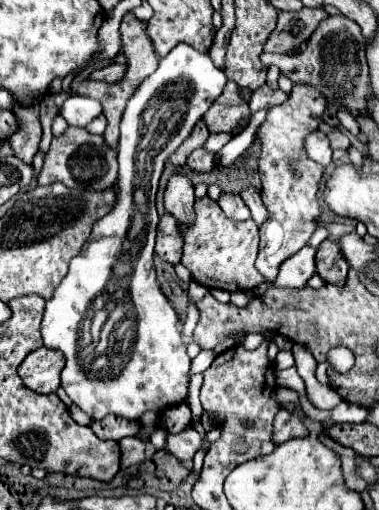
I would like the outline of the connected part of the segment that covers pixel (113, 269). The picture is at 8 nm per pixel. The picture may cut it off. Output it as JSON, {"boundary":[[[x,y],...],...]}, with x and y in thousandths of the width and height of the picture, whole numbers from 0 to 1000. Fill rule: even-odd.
{"boundary":[[[475,82],[422,114],[417,133],[354,180],[322,227],[311,275],[317,337],[306,353],[306,400],[280,424],[253,431],[211,502],[179,518],[169,549],[153,557],[142,580],[121,592],[111,627],[116,678],[148,682],[174,698],[164,761],[153,761],[148,773],[179,800],[195,788],[243,824],[269,824],[280,812],[369,824],[380,808],[427,808],[459,792],[485,788],[485,776],[496,773],[501,710],[491,694],[491,671],[470,639],[470,616],[412,553],[406,467],[422,431],[412,416],[412,373],[427,329],[449,302],[464,298],[464,290],[501,267],[512,243],[591,176],[591,165],[596,149],[559,122],[554,106],[522,102],[501,86]],[[253,639],[296,639],[290,659],[269,659],[264,651],[253,655]]]}

